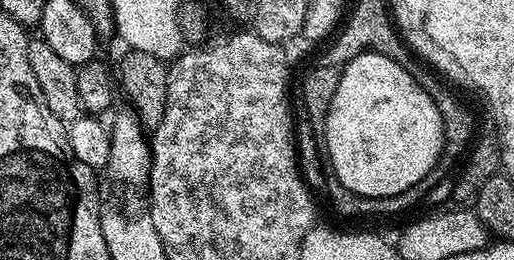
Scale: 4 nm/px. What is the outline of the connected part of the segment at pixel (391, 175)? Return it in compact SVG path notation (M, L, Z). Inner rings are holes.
M373 52L362 53L360 56L355 56L346 64L342 65L339 73L339 81L337 82L337 94L333 94L333 102L327 107L325 123L327 123L325 156L329 161L329 168L334 171L337 178L340 179L341 186L348 187L349 190L355 191L358 195L387 196L402 194L403 191L409 190L411 186L420 182L421 179L429 174L431 168L438 162L439 153L443 149L442 115L438 113L433 98L413 80L408 70L402 69L392 58Z

